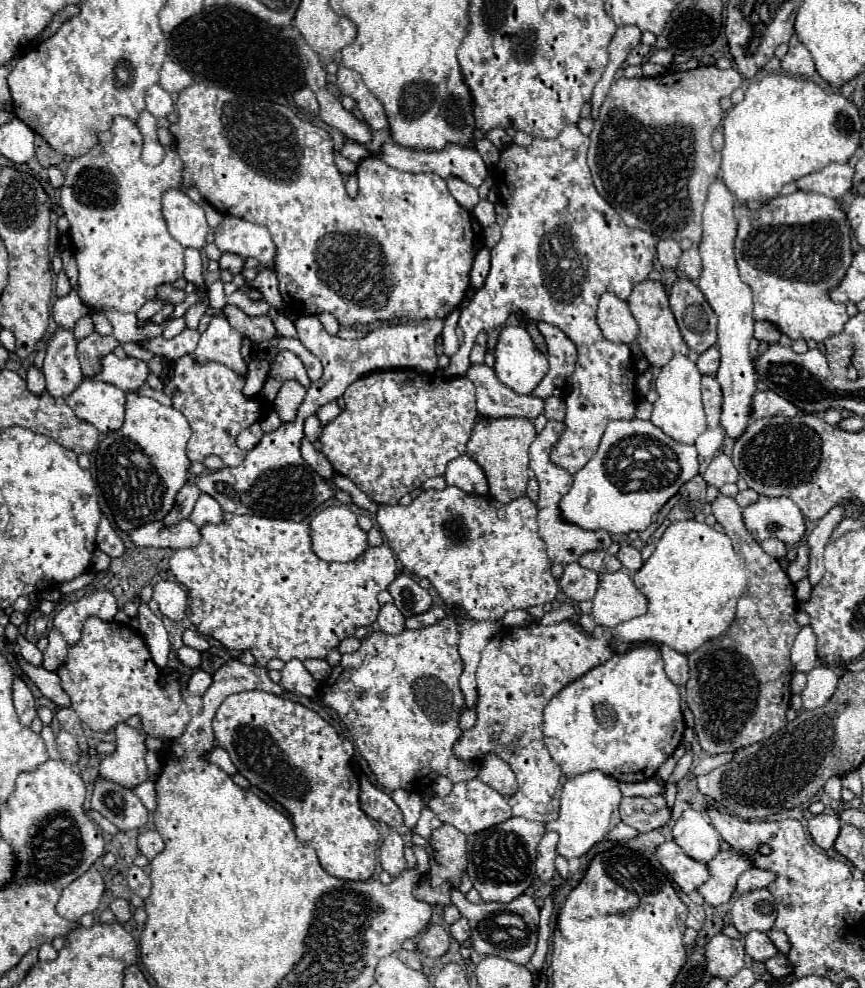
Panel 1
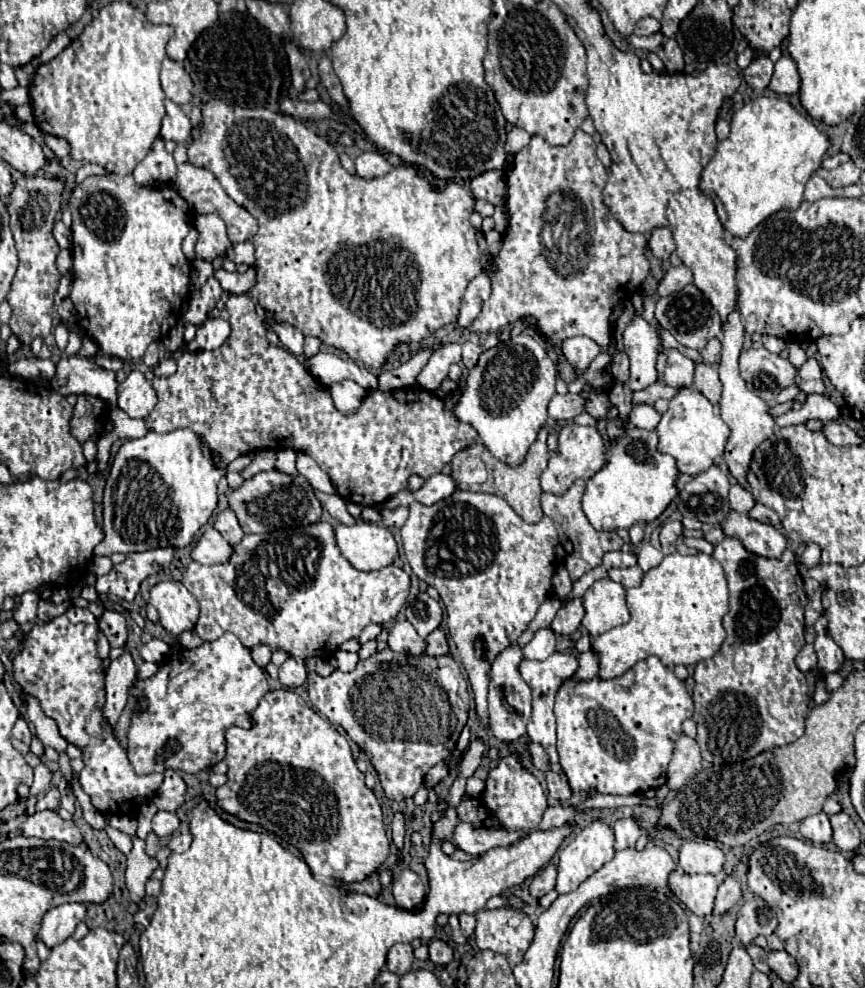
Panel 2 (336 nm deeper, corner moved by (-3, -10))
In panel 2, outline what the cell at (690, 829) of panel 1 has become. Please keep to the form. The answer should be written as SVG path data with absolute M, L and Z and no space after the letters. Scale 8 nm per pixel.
M686 840L680 846L680 866L686 874L720 874L724 852L712 840Z

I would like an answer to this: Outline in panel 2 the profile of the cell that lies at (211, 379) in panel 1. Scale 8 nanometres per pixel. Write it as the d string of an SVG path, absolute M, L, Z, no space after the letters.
M232 294L226 300L230 312L232 334L216 350L184 352L178 360L176 374L168 378L154 376L152 386L158 402L148 414L148 422L156 432L172 432L176 428L192 428L202 442L202 452L216 468L226 468L232 460L258 450L284 450L292 448L310 454L318 466L330 476L336 492L346 502L360 506L378 506L392 494L408 488L410 476L430 478L446 464L452 462L456 452L478 440L472 426L460 422L454 414L454 406L460 400L462 386L446 398L424 390L422 386L398 388L390 392L370 390L362 400L362 406L352 416L342 416L334 406L328 388L318 388L318 380L306 370L302 360L284 348L270 346L266 338L264 318L256 314L256 306L248 294Z

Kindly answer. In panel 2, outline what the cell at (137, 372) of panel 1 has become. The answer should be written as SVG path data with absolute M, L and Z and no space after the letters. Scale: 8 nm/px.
M82 356L62 358L52 380L52 388L62 396L88 394L102 398L110 408L116 408L116 386L116 372L104 370L94 360Z

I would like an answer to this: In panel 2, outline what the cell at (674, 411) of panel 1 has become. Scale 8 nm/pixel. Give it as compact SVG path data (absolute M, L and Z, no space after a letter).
M678 388L678 394L670 400L668 410L662 414L662 420L656 428L658 432L658 450L676 458L678 470L690 476L698 476L708 470L718 456L724 452L726 438L730 428L714 412L714 406L708 398L696 388Z

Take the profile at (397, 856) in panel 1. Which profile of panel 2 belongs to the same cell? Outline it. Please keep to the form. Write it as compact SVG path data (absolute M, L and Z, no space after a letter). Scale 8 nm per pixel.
M404 868L392 882L392 894L396 898L396 906L412 910L422 904L426 896L426 886L414 870Z

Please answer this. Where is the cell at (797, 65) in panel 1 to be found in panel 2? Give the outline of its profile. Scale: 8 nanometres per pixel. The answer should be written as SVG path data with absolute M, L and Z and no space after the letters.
M782 56L774 64L774 76L768 86L776 94L798 94L800 92L800 72L790 56Z

